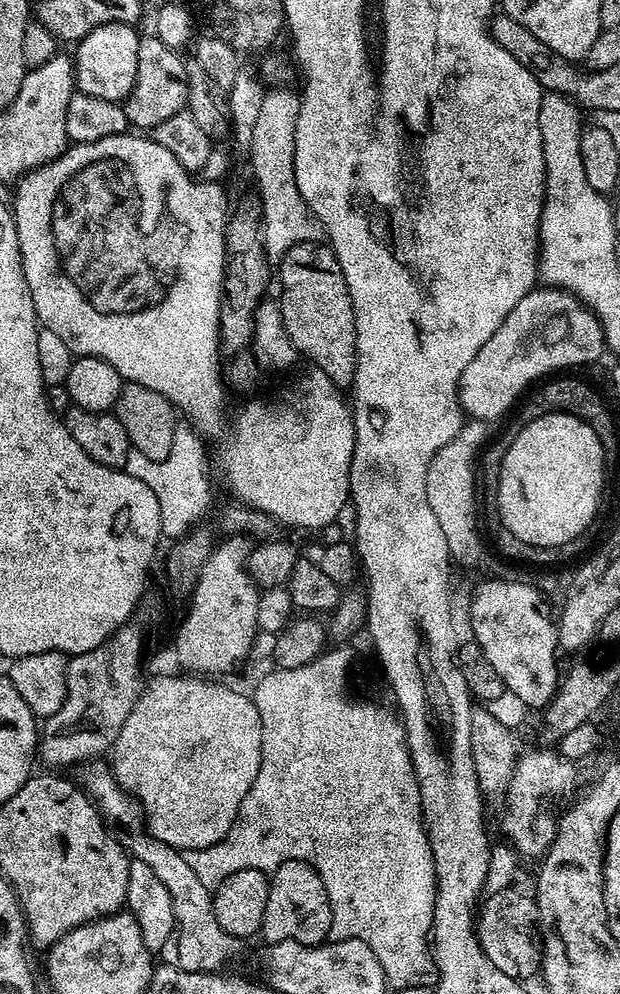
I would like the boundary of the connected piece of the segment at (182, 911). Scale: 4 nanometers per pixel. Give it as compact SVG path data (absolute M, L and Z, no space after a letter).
M88 762L79 769L79 783L85 792L92 797L97 808L100 809L100 815L103 816L105 824L109 825L114 833L116 840L123 846L124 851L129 857L146 862L146 866L150 866L150 870L154 870L154 874L162 882L162 886L166 886L167 892L170 894L170 902L174 902L174 918L176 919L176 930L172 939L166 942L162 953L162 960L165 964L172 964L178 970L186 970L187 972L215 972L219 973L223 964L228 964L240 952L241 937L226 934L226 930L222 930L222 926L218 926L218 918L214 918L214 910L212 909L212 892L206 886L202 886L202 882L198 879L198 874L194 874L194 869L186 863L183 851L166 846L166 842L162 842L158 838L154 838L146 827L144 819L144 809L133 797L129 796L120 783L116 781L116 776L112 772L111 767L104 762Z

